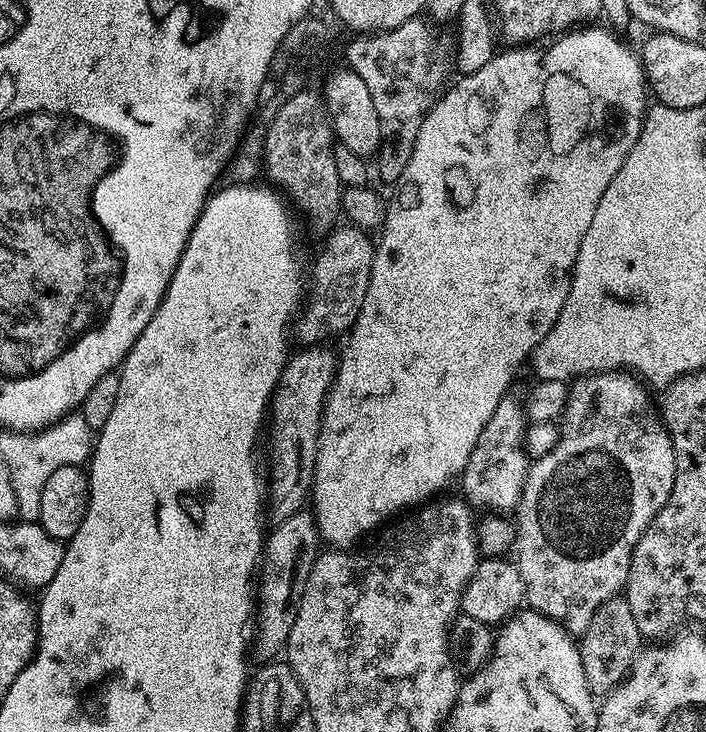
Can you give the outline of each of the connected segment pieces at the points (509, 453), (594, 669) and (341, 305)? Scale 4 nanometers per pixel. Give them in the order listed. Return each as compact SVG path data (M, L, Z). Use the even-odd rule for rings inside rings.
M508 391L498 402L498 410L490 412L490 422L486 422L482 434L478 434L478 442L458 477L463 499L473 509L489 508L487 511L492 514L512 514L519 509L530 469L526 447L529 425L525 401L520 401L515 391Z
M619 596L608 600L596 612L579 643L582 666L586 670L586 680L593 696L604 698L629 679L641 655L640 644L642 645L642 637L638 622L634 620L634 613L630 610L627 599Z
M355 226L337 227L324 244L316 266L310 270L310 289L294 324L294 336L304 346L320 346L335 336L351 333L360 317L366 290L370 290L370 270L376 257L374 240L367 231ZM337 231L337 232L336 232ZM336 232L336 233L335 233Z

